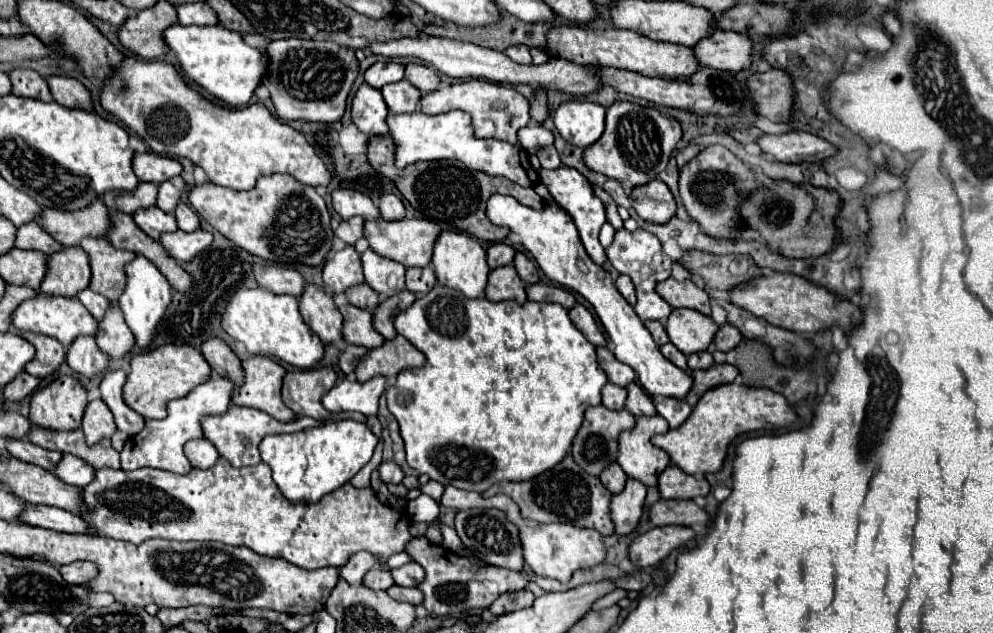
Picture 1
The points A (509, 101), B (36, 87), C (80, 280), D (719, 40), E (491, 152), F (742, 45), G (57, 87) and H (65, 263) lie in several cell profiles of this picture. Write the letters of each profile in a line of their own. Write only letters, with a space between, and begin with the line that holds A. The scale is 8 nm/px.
A
B
C H
D F
E
G

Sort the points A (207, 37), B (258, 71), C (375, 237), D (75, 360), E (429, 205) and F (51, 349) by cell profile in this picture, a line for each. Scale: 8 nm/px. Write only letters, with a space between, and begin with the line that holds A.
A B
C
D
E
F

